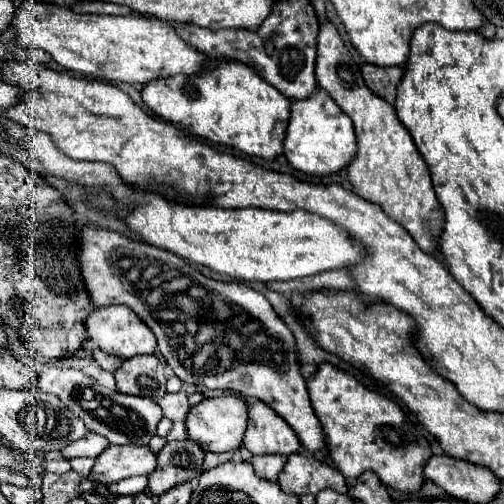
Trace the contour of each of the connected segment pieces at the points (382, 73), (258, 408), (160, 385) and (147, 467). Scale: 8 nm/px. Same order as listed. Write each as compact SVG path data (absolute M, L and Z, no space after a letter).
M364 64L362 68L362 78L366 86L386 102L394 104L396 96L396 84L400 82L404 68L402 66L376 66L376 64Z
M254 400L248 406L248 428L244 448L252 454L296 454L300 440L296 432L270 406Z
M134 356L126 360L116 372L116 386L124 394L158 400L166 394L164 366L158 356Z
M108 446L92 468L92 476L98 482L112 484L124 480L128 476L148 476L156 468L156 456L148 450L148 446Z

